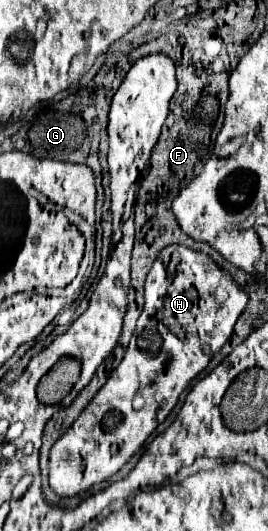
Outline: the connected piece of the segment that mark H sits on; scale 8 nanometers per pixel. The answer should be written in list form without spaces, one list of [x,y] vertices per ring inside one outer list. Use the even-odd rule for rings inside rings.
[[[172,244],[160,252],[146,278],[144,290],[144,312],[138,318],[136,330],[122,362],[114,368],[106,384],[82,410],[70,430],[66,430],[66,434],[58,438],[50,450],[50,486],[58,496],[74,496],[116,474],[144,444],[144,440],[156,430],[156,426],[166,420],[186,386],[210,364],[218,350],[230,340],[238,316],[248,306],[248,294],[226,270],[222,270],[210,256],[178,244]]]

